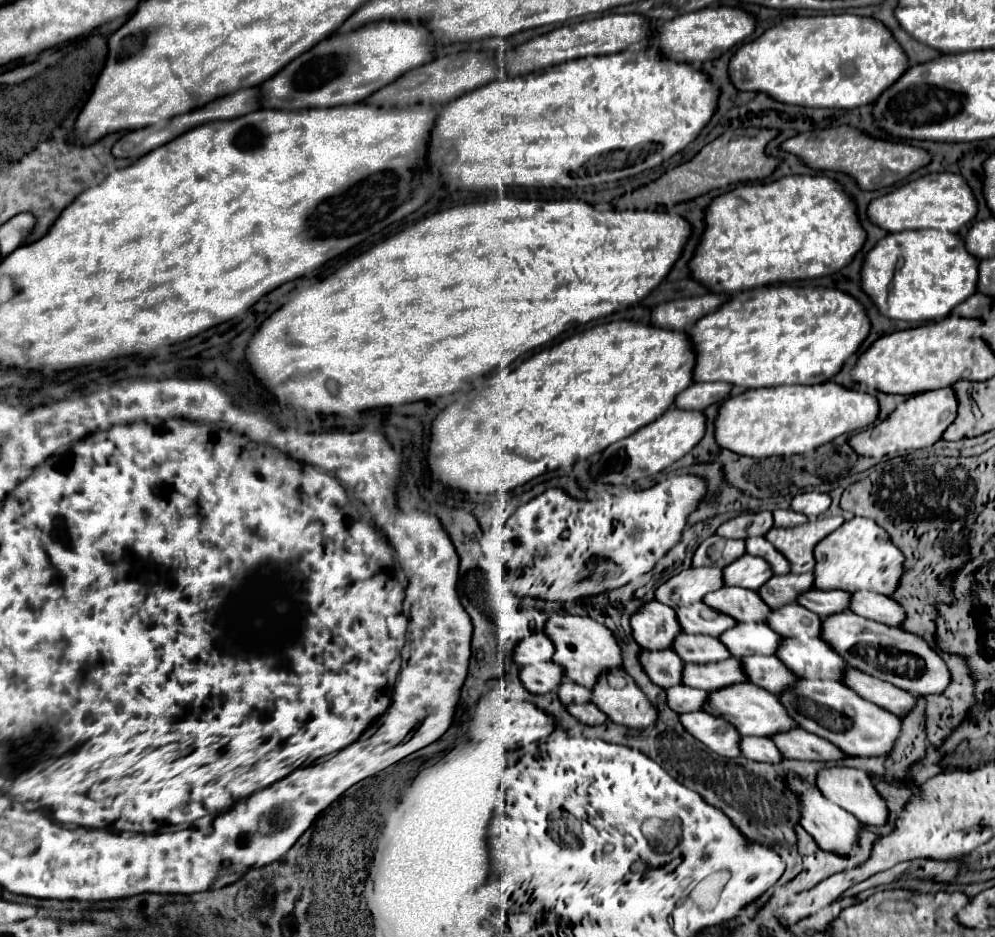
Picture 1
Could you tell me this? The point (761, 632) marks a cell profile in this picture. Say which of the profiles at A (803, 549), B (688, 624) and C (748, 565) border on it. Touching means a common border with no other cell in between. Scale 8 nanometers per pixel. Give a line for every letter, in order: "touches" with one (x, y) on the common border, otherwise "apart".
A: apart
B: touches (727, 628)
C: apart

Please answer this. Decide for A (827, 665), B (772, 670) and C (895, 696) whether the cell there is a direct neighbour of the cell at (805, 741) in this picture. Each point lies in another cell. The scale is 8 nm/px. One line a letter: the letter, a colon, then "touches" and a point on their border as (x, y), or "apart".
A: apart
B: apart
C: apart

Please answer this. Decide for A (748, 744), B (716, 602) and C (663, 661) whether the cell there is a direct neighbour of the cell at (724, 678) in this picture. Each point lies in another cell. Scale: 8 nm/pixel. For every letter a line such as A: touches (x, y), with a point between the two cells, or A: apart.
A: apart
B: apart
C: touches (681, 673)

